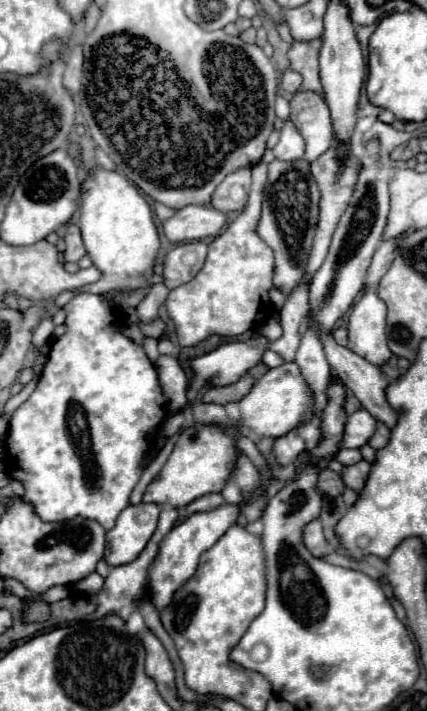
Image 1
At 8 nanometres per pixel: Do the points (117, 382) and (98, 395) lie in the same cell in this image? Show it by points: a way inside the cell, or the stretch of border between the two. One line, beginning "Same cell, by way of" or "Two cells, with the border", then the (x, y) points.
Same cell, by way of (100, 396)

